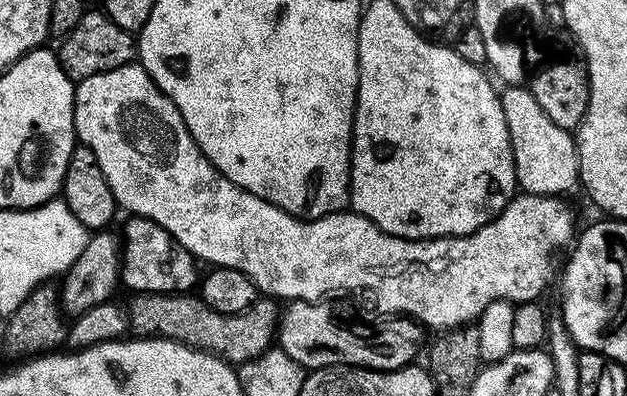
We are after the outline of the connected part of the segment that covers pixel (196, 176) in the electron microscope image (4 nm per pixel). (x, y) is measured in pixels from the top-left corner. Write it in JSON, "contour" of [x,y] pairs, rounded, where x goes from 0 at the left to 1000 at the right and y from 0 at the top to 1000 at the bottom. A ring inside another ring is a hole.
{"contour":[[[223,162],[177,172],[177,182],[158,182],[152,192],[139,192],[129,207],[121,210],[116,230],[116,311],[120,313],[124,361],[145,374],[145,384],[152,384],[152,404],[158,404],[158,424],[164,424],[164,444],[171,444],[171,465],[195,533],[206,530],[199,535],[222,551],[247,556],[247,566],[266,576],[266,586],[273,586],[273,596],[279,606],[285,606],[285,616],[292,616],[292,626],[303,631],[309,652],[322,664],[333,662],[335,674],[360,672],[388,687],[410,720],[411,735],[418,745],[431,742],[435,753],[455,753],[453,758],[472,758],[475,763],[510,763],[526,747],[537,747],[531,742],[544,742],[552,732],[557,742],[584,742],[585,750],[595,753],[603,788],[608,790],[603,795],[608,798],[657,803],[660,813],[670,813],[673,826],[678,828],[686,828],[684,823],[703,823],[697,828],[740,823],[759,816],[777,778],[777,768],[802,760],[823,768],[861,755],[864,750],[861,742],[869,732],[869,710],[876,702],[876,649],[880,646],[882,629],[887,621],[904,619],[903,624],[906,624],[917,601],[914,561],[907,553],[907,530],[901,523],[900,508],[903,503],[900,497],[836,485],[818,497],[809,515],[809,525],[802,525],[802,535],[796,545],[789,545],[777,566],[770,566],[770,576],[724,601],[638,601],[636,596],[624,596],[606,581],[598,563],[585,556],[579,543],[561,535],[523,540],[518,551],[498,556],[474,551],[467,540],[451,535],[439,515],[432,515],[426,505],[419,505],[413,495],[368,465],[368,455],[362,455],[362,444],[356,444],[356,434],[349,434],[349,424],[343,424],[343,414],[337,414],[337,404],[330,404],[330,394],[317,374],[317,364],[311,364],[311,354],[305,343],[285,273],[279,273],[274,253],[250,220],[247,202],[241,202],[241,192]]]}

